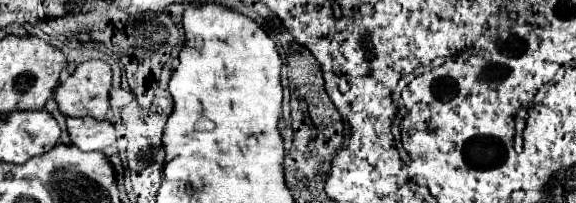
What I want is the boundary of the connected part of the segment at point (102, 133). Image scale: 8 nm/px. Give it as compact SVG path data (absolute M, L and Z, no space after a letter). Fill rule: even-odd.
M67 117L67 133L81 151L101 151L117 141L115 127L93 117Z

